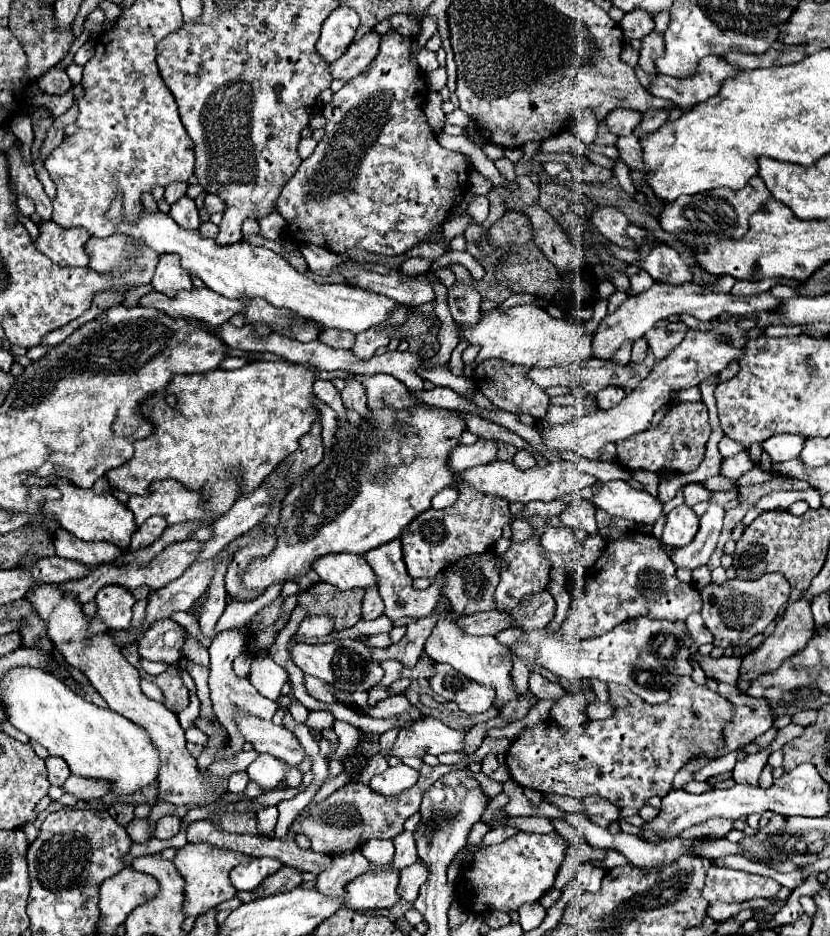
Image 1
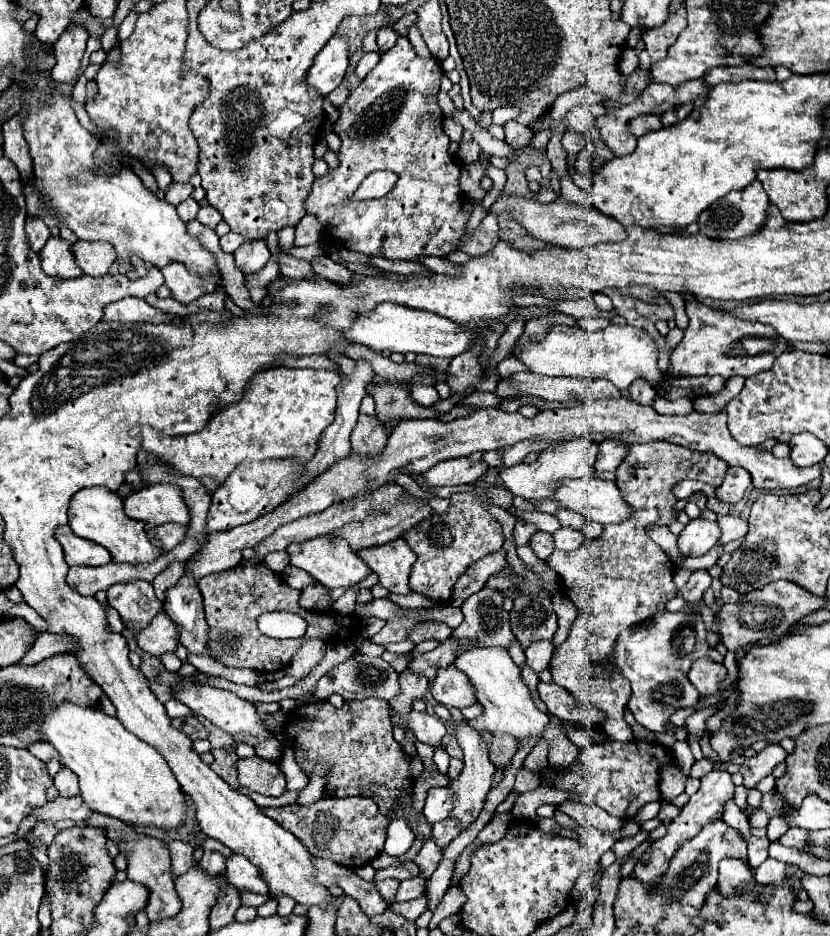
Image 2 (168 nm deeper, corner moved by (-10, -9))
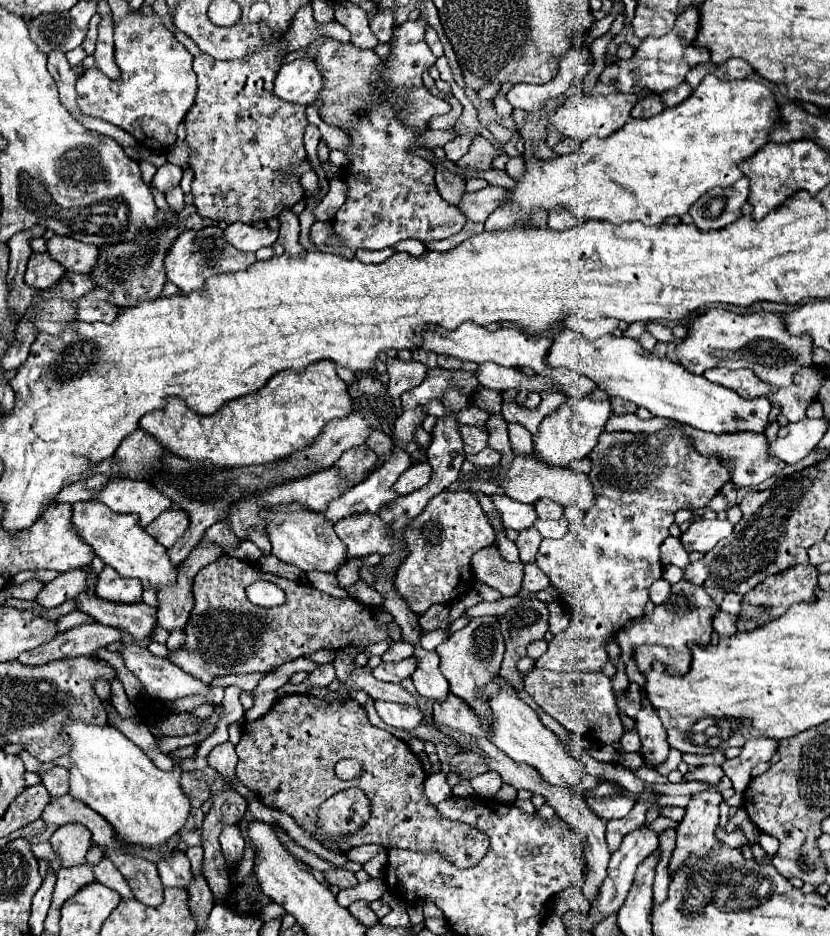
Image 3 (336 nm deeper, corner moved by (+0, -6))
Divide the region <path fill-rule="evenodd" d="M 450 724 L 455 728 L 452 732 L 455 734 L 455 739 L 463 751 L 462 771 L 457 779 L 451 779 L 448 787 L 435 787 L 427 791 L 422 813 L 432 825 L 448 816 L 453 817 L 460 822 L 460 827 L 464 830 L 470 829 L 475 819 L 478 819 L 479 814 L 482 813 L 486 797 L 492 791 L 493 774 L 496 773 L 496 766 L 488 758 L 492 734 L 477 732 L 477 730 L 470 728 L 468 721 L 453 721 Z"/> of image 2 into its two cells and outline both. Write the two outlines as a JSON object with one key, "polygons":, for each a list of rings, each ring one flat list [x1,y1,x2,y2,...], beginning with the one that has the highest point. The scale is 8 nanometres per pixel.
{"polygons":[[[456,721,451,722,454,726,453,734,455,734,455,739,461,746,463,751,463,767,459,774,459,777,455,780,451,779,448,783,448,789,453,793,453,807,450,817,456,819,460,822,460,827,462,830,470,829,472,827,475,819,478,819,479,814,482,813,482,808,488,793,492,791,493,777,496,772,496,766,493,765,491,760,488,758,488,749,490,744,490,739,492,739,491,733,480,733,477,730,470,728,467,722]],[[435,787,427,791,422,813,430,824,434,825,450,816,452,807,452,791,448,787]]]}

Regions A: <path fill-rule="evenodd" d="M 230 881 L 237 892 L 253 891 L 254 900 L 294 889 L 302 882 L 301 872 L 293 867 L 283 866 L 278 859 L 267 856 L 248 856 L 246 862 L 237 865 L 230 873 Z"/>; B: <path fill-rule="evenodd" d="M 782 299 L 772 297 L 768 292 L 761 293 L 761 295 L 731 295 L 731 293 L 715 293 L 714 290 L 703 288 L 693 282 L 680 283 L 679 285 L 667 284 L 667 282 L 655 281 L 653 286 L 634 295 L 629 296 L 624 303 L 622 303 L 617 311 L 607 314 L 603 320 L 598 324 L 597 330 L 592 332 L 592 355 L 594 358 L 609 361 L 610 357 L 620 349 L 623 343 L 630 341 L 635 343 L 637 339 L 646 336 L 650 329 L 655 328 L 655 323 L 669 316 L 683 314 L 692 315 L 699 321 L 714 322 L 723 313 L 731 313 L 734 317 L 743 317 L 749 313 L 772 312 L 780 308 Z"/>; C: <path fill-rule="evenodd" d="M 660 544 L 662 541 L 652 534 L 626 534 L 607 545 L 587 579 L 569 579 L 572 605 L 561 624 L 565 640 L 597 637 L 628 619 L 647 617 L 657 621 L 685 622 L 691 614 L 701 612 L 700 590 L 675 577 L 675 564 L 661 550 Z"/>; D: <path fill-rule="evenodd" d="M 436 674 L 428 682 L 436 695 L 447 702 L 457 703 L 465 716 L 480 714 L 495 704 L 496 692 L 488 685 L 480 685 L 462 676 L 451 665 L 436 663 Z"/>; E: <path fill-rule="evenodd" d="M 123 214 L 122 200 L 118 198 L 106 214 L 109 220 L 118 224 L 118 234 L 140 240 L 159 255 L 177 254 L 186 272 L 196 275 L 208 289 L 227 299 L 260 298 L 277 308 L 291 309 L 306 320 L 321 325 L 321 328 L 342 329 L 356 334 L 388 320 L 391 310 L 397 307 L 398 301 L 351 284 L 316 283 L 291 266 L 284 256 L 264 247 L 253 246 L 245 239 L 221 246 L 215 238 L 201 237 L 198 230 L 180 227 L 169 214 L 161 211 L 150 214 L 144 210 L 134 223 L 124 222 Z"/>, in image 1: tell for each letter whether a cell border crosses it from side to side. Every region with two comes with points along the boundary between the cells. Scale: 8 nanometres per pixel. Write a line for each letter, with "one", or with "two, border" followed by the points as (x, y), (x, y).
A: two, border (284, 866), (269, 874), (253, 891)
B: one
C: one
D: one
E: one

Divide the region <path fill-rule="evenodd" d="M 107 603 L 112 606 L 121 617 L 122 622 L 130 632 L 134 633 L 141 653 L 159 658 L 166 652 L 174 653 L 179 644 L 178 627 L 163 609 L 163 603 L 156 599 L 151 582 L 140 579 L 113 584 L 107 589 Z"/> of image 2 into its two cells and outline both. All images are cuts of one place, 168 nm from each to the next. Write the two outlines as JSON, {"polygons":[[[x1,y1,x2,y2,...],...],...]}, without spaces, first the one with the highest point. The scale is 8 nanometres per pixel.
{"polygons":[[[137,579,113,584,106,592,107,603,118,612,125,627,132,633,147,627,163,609,163,603,156,599,151,582]],[[160,610,147,627,134,633,141,653,159,658,166,652,174,653,179,644,178,627,164,610]]]}

